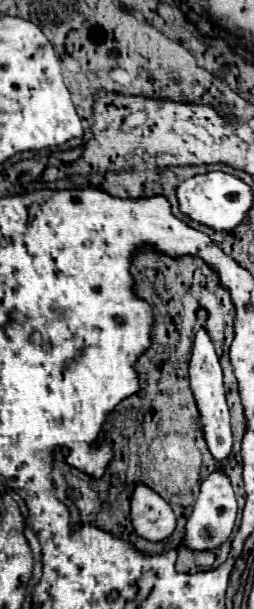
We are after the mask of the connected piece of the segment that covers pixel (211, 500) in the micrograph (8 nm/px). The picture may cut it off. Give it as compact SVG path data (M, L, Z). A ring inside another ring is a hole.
M215 470L201 482L199 498L195 502L193 514L189 516L189 522L185 528L185 546L193 550L213 550L221 546L231 536L235 518L237 518L237 500L235 500L231 480L225 472Z

